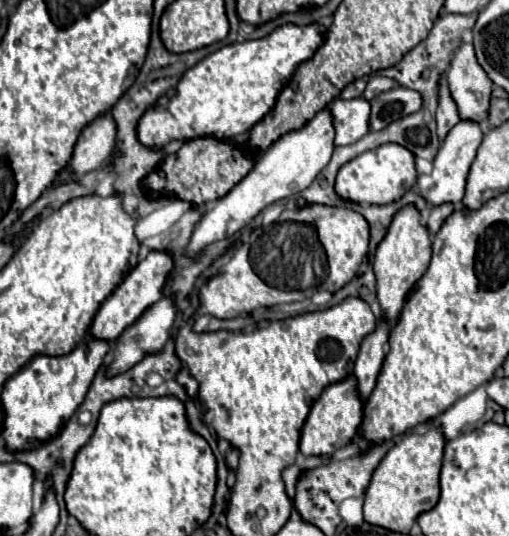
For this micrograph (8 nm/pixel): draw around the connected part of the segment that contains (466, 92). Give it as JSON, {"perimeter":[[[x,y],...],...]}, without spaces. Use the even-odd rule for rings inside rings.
{"perimeter":[[[461,43],[455,51],[447,69],[447,81],[459,107],[459,117],[485,121],[493,83],[477,63],[471,43]]]}

